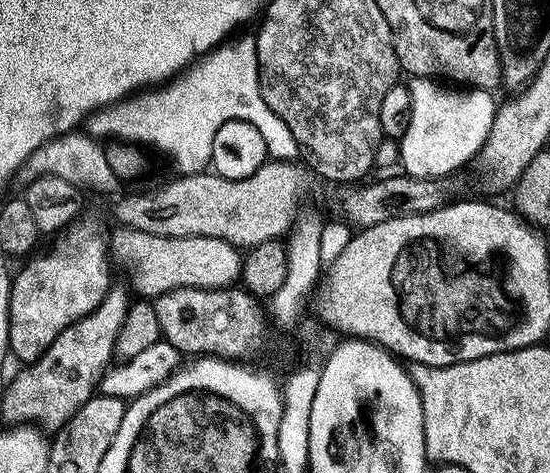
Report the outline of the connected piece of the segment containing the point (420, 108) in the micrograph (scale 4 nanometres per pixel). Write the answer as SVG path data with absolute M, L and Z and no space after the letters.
M412 77L408 88L411 96L411 117L405 137L406 175L430 180L436 176L458 173L462 164L474 161L483 149L485 138L493 126L497 100L491 97L494 95L488 89L464 90L459 86L444 86L432 77Z

